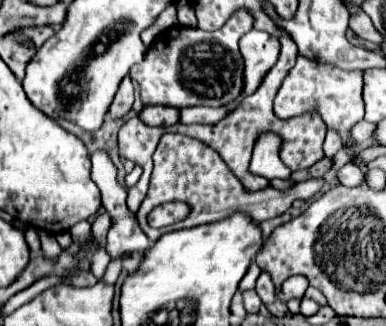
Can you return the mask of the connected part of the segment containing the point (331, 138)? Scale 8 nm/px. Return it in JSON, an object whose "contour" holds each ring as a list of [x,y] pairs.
{"contour":[[[328,130],[323,143],[323,152],[325,157],[334,157],[342,149],[340,135],[335,130]]]}

